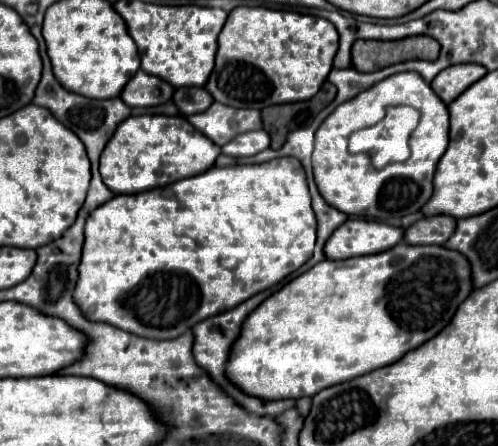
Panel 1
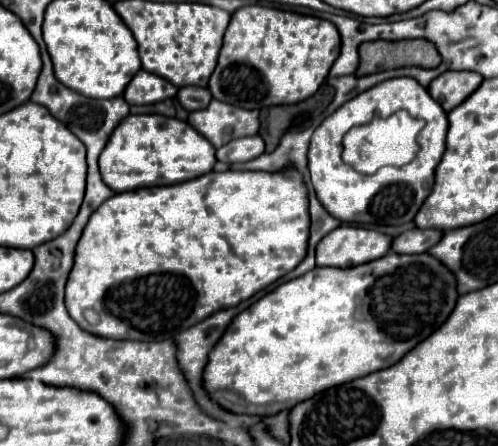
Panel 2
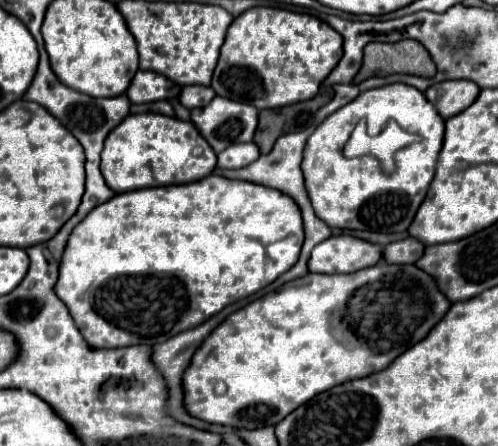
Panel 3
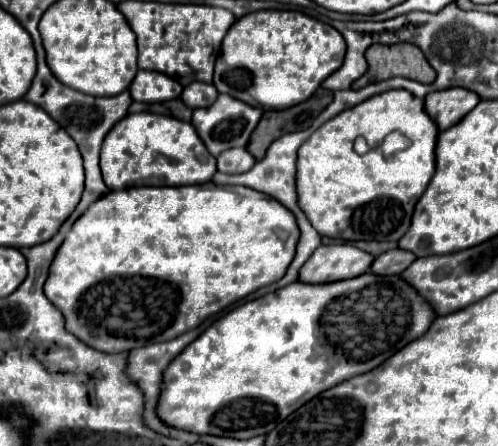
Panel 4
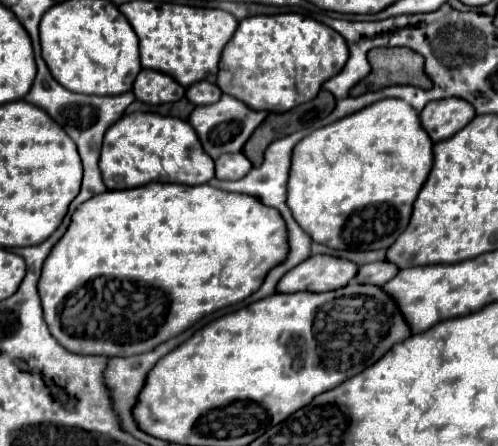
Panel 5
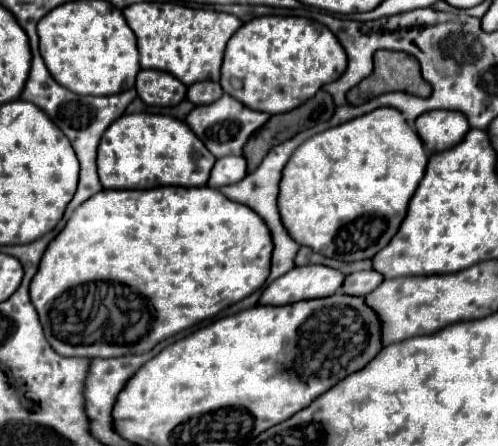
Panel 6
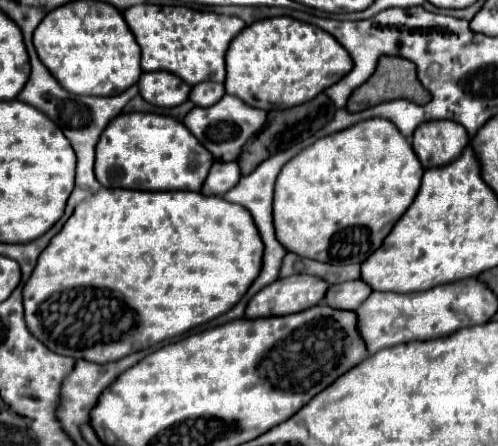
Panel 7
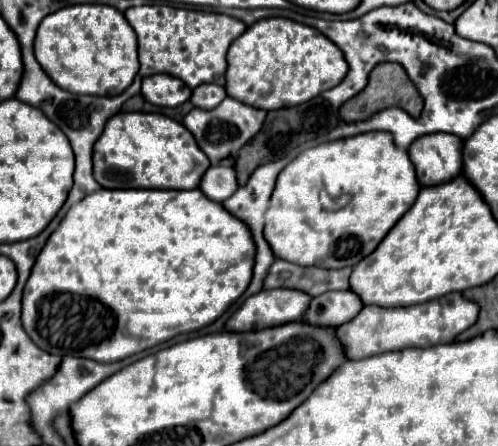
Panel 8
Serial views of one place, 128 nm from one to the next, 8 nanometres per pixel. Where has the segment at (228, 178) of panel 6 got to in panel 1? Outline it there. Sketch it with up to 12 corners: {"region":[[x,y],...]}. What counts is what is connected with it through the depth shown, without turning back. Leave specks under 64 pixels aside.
{"region":[[264,130],[236,136],[222,154],[240,158],[254,156],[270,146]]}

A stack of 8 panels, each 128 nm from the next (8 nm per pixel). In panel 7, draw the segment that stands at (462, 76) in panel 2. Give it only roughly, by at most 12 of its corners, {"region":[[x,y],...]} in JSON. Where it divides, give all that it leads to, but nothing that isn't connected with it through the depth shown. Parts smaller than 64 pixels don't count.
{"region":[[452,120],[412,134],[424,170],[452,164],[468,134]]}

